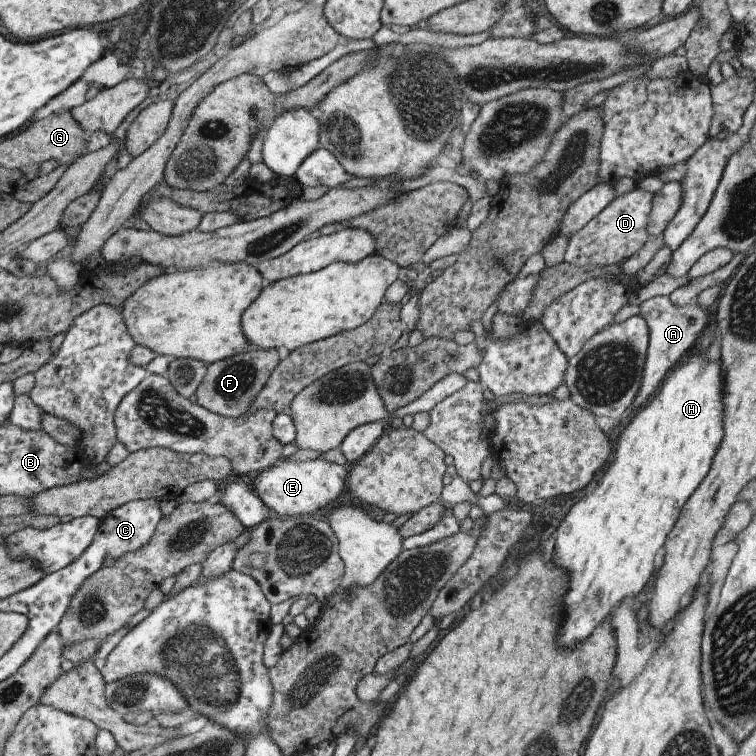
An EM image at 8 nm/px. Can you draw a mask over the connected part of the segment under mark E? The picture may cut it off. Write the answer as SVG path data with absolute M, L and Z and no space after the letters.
M286 458L280 464L266 468L260 474L246 477L252 490L264 504L284 517L319 516L328 509L338 506L338 496L346 486L348 467L325 459L294 461Z

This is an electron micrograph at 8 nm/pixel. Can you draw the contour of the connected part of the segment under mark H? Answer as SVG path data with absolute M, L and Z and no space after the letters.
M690 353L687 355L666 375L664 382L662 382L660 388L652 395L652 398L643 407L635 411L634 414L631 414L628 426L620 432L618 440L614 443L612 458L609 461L609 466L606 466L602 478L600 478L598 486L594 486L594 490L590 491L590 494L582 496L570 508L564 520L562 520L562 524L558 526L558 530L556 530L556 562L562 564L562 566L566 566L566 568L570 568L570 574L572 574L572 586L570 586L570 590L566 594L566 602L564 602L566 620L564 620L562 630L560 630L562 644L574 644L574 642L580 642L580 640L588 638L590 632L594 630L594 626L598 626L598 622L602 622L602 618L606 618L616 604L620 604L626 596L638 594L644 588L644 584L650 580L652 570L656 566L656 552L664 546L666 536L672 530L676 518L680 516L682 506L686 504L686 500L690 498L690 494L698 488L698 484L702 482L702 478L708 474L712 456L714 456L714 452L716 452L716 448L718 448L718 444L722 440L722 434L724 434L724 394L722 392L724 392L724 380L722 380L721 359L710 355L704 356L704 354Z

